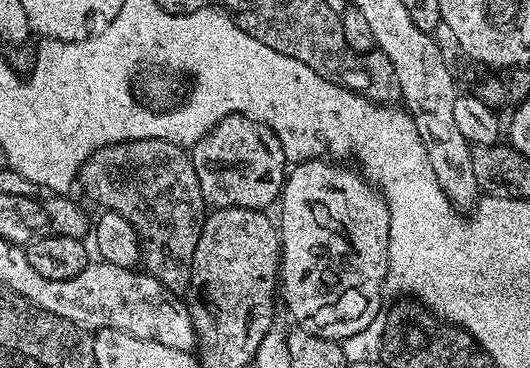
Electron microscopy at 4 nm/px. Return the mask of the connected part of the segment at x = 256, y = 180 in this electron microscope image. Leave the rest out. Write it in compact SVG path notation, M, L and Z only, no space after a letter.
M241 113L222 119L222 123L218 123L209 133L202 135L202 139L198 139L198 143L191 146L190 156L194 163L194 171L198 175L205 206L212 209L246 207L267 210L268 205L275 206L279 202L280 194L284 192L286 166L289 162L278 135L270 126L244 117Z

